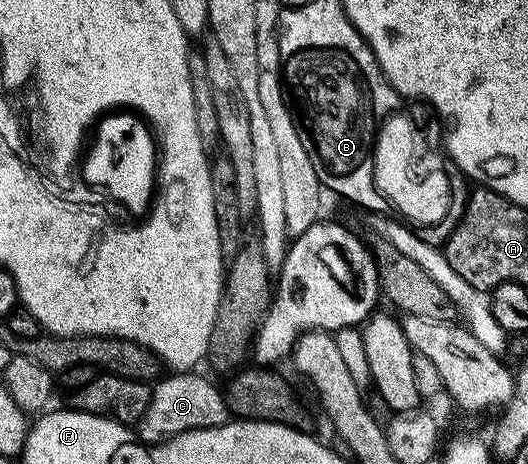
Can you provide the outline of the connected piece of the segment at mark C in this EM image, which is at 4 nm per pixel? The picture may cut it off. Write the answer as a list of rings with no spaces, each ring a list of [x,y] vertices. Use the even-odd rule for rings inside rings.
[[[170,373],[167,379],[159,378],[151,386],[148,409],[144,409],[144,417],[136,424],[136,434],[141,442],[147,445],[164,443],[180,433],[212,429],[228,422],[231,413],[219,384],[217,387],[204,376],[194,374],[198,373]]]

